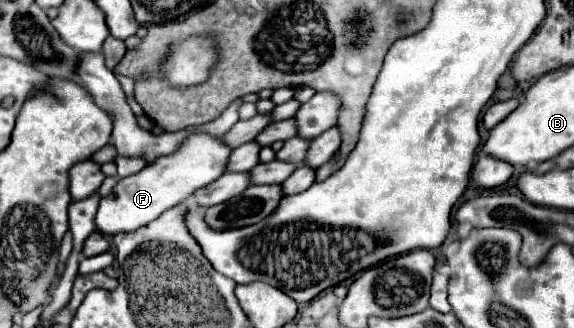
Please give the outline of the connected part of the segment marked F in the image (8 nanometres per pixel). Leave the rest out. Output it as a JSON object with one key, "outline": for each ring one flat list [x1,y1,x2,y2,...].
{"outline":[[202,133,190,135,174,155,160,157,154,165,144,167,140,173,120,179,112,189,114,193,100,199,100,207,96,213,96,229,102,235,116,235,136,231,148,225,150,221,158,219,166,209,190,199,196,189,216,181,226,171,228,155,230,147,226,147,220,139]]}

